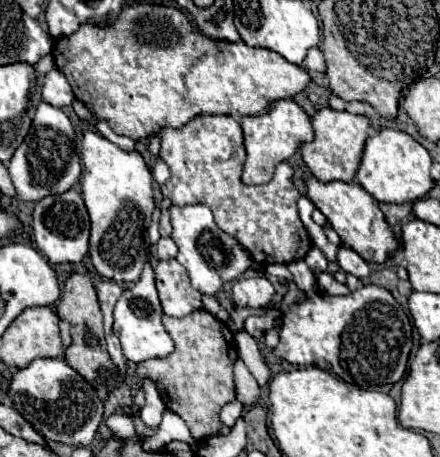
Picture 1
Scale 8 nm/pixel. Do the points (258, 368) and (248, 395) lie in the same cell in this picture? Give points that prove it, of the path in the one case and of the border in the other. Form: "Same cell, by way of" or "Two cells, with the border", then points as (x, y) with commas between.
Two cells, with the border (238, 358), (242, 359), (242, 361), (244, 361), (244, 363), (248, 366), (250, 373), (252, 373), (252, 375), (256, 378), (258, 385), (263, 390)

